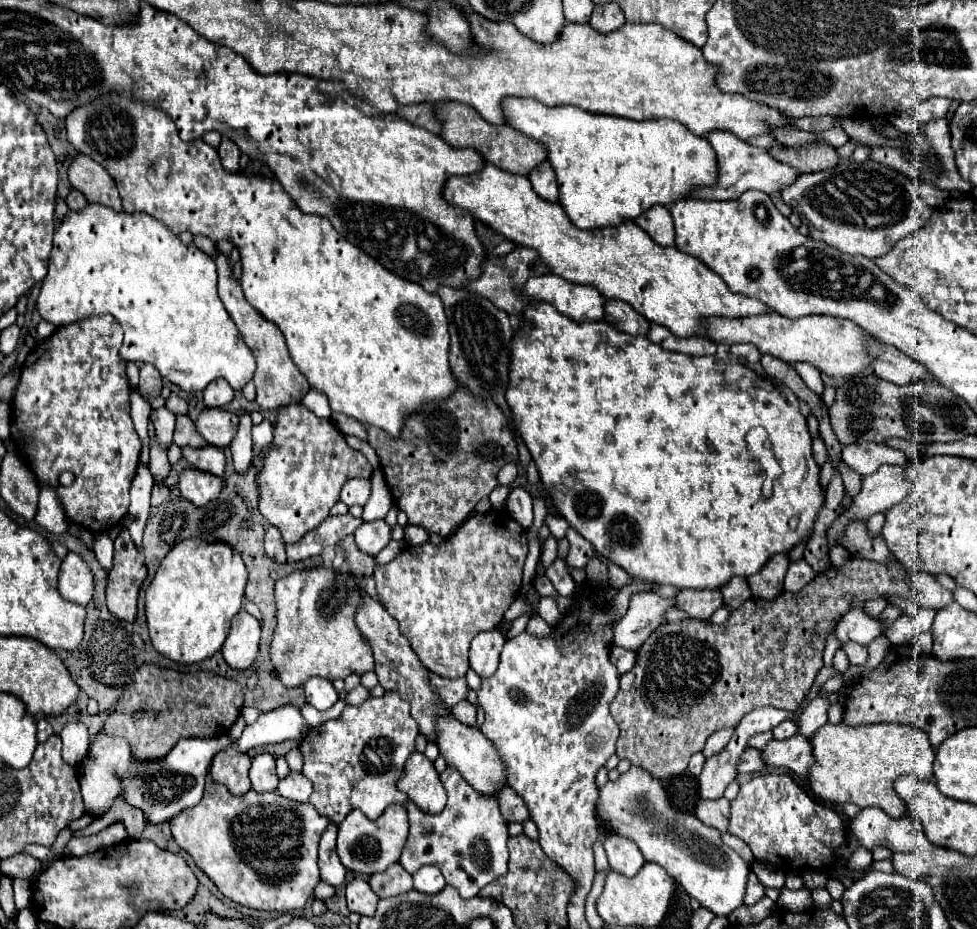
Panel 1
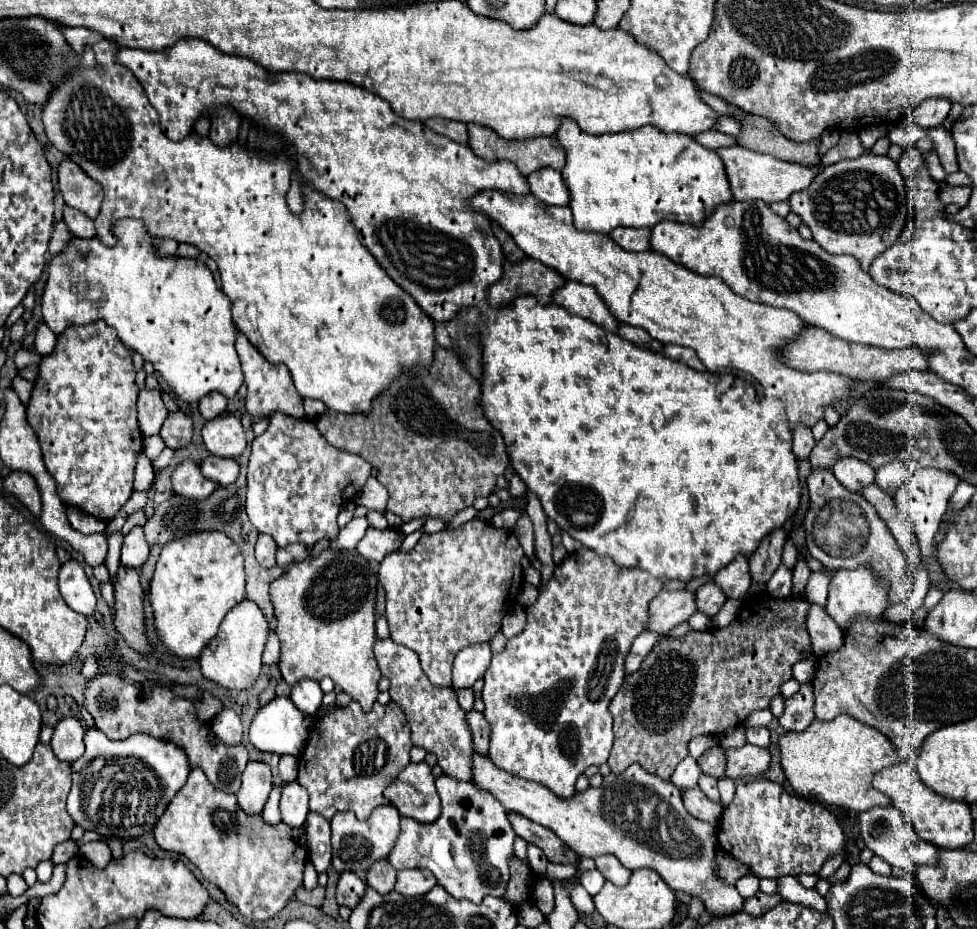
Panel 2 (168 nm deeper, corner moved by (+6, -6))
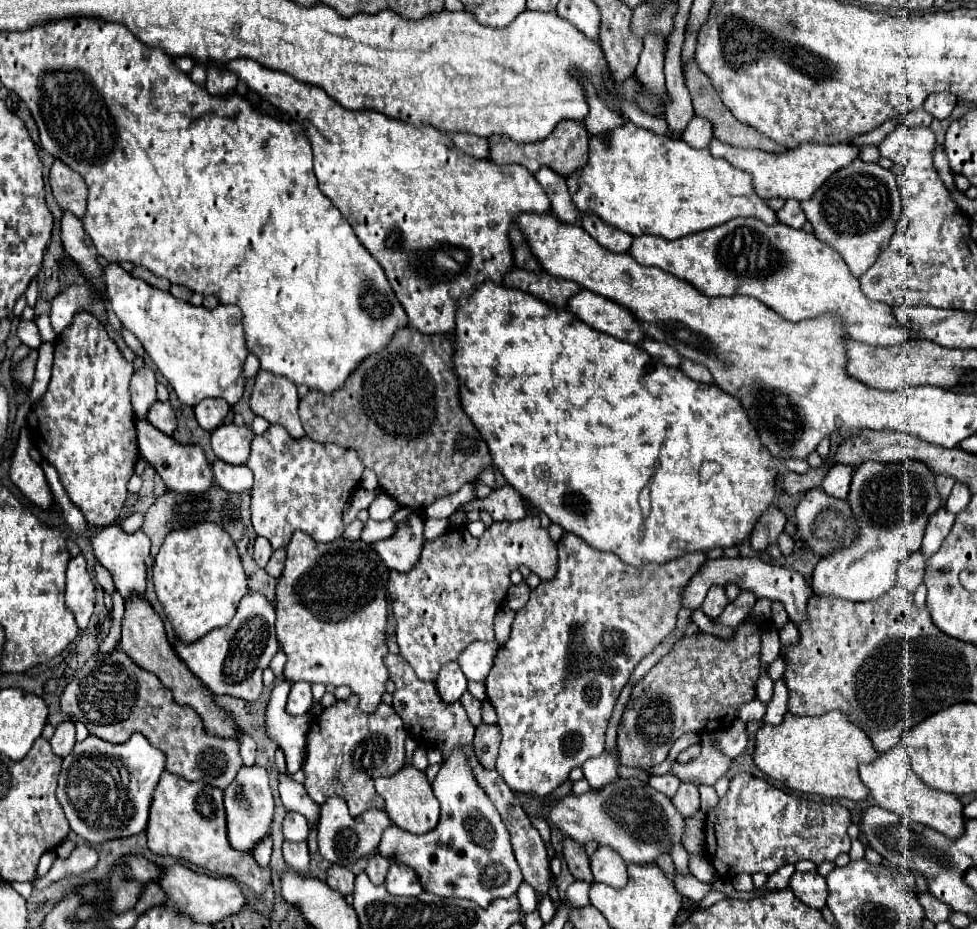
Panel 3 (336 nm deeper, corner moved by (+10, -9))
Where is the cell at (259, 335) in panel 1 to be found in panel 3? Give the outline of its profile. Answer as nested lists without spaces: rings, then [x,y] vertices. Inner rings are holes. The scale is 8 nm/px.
[[[259,371],[251,393],[251,409],[255,415],[287,429],[293,439],[303,439],[305,431],[297,413],[297,387],[283,375]]]

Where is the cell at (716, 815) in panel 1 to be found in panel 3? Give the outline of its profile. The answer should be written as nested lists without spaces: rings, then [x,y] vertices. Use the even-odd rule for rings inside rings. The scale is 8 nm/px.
[[[681,783],[681,787],[677,789],[677,793],[673,797],[673,805],[675,805],[675,809],[683,817],[693,815],[699,809],[699,791],[697,791],[697,785],[693,785],[693,783]]]

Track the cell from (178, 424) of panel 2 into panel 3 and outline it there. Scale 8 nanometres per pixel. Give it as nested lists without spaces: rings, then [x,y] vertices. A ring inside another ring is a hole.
[[[157,401],[153,403],[153,409],[149,409],[149,417],[147,417],[149,423],[153,423],[159,431],[171,435],[177,427],[177,419],[175,419],[175,411],[171,409],[169,401]]]

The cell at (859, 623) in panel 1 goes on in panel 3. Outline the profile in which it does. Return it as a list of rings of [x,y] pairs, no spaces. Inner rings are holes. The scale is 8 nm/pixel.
[[[867,461],[857,465],[847,501],[857,521],[857,537],[853,537],[853,545],[817,563],[813,571],[813,591],[849,601],[873,601],[897,585],[897,565],[921,549],[925,525],[929,517],[943,507],[943,501],[935,487],[935,475],[919,461]]]

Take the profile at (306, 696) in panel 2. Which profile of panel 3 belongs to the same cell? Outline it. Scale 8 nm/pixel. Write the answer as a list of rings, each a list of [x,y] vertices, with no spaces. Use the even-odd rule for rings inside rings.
[[[293,683],[289,699],[287,699],[289,715],[305,715],[305,713],[309,713],[311,705],[313,705],[311,685],[309,683]]]

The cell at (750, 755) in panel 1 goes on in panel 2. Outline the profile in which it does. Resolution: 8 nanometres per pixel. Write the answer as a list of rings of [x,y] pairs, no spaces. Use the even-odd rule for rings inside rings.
[[[721,746],[711,748],[711,750],[699,760],[699,766],[701,766],[703,774],[715,776],[717,780],[725,778],[725,752],[723,752],[723,748],[721,748]]]

